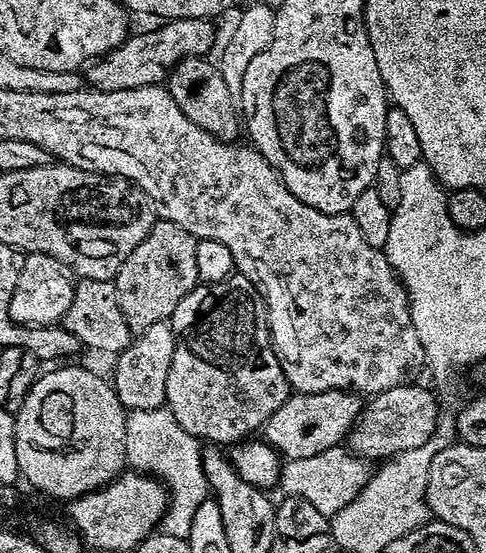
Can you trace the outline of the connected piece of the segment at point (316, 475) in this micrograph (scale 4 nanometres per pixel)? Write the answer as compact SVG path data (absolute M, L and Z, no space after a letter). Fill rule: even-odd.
M344 448L312 457L293 458L283 465L278 488L288 495L288 498L308 502L322 515L332 518L354 502L366 489L372 477L367 466L369 465L363 459L350 454Z

